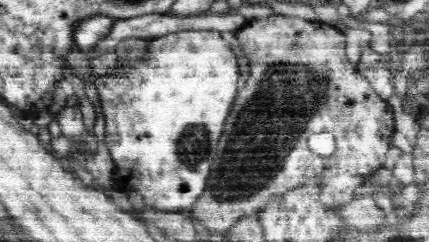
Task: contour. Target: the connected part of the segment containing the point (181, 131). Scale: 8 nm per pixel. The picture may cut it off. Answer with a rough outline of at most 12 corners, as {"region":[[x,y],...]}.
{"region":[[218,30],[93,83],[113,187],[185,212],[238,89]]}

